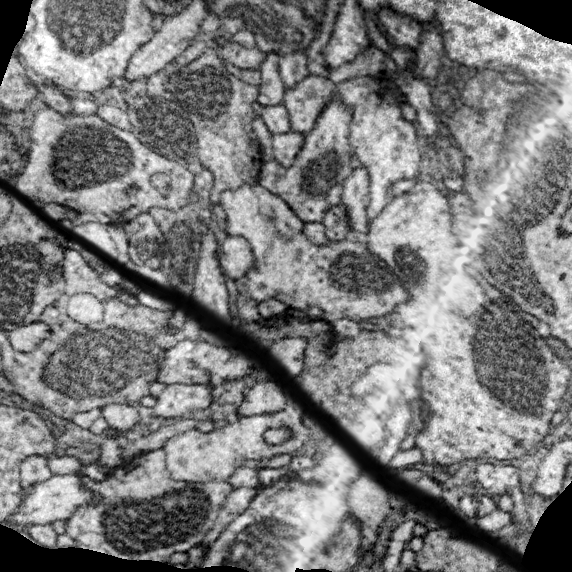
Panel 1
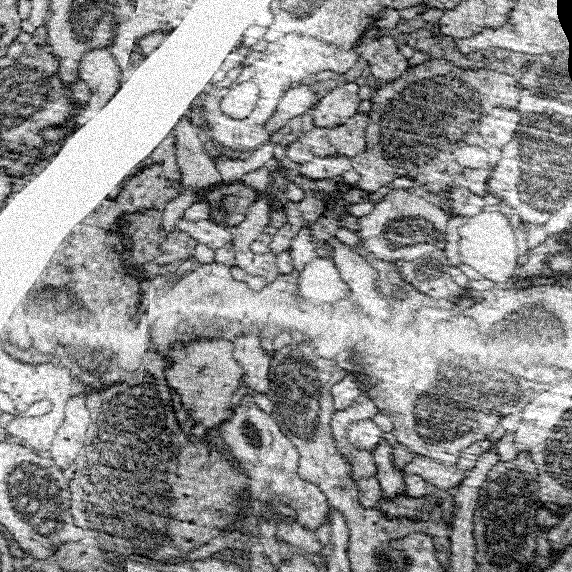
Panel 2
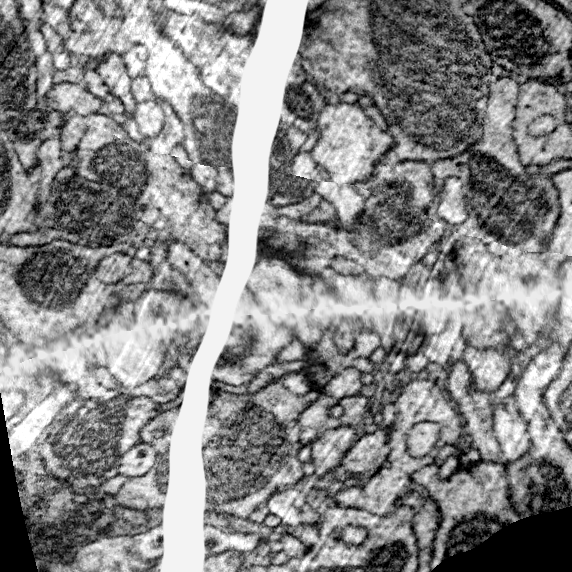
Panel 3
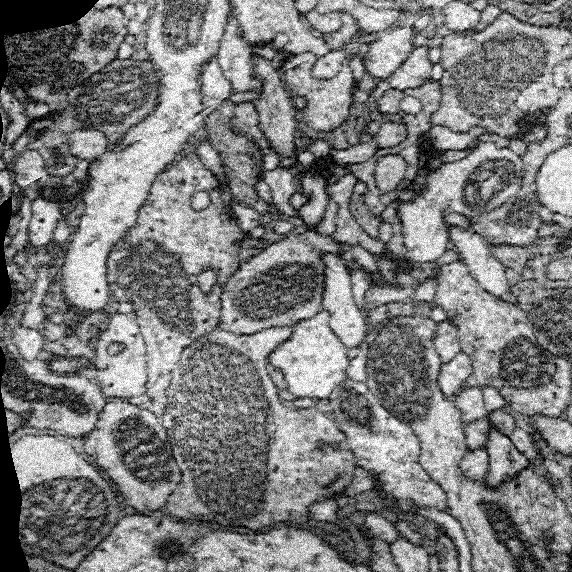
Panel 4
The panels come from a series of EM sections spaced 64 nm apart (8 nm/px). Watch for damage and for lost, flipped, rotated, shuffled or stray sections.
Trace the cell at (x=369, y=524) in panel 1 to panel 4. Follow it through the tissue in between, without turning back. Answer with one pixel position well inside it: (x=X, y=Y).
(x=217, y=91)

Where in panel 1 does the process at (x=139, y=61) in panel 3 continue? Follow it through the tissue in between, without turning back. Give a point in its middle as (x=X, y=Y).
(x=292, y=67)

